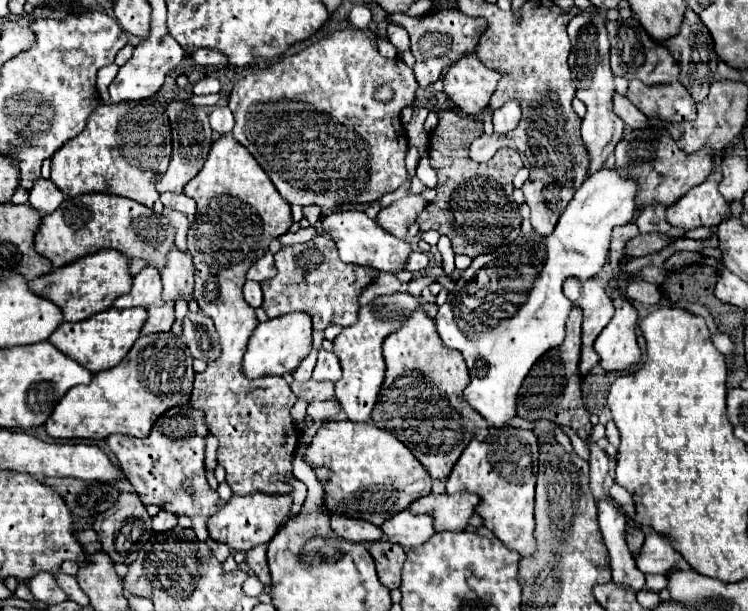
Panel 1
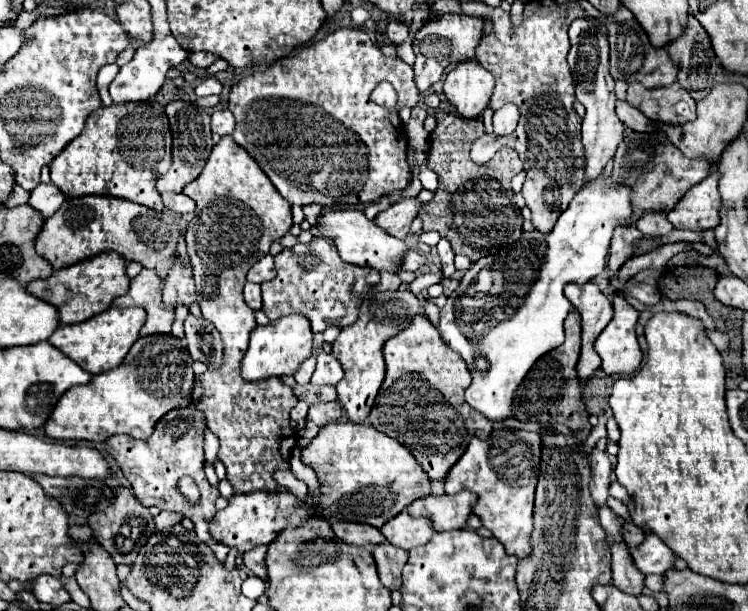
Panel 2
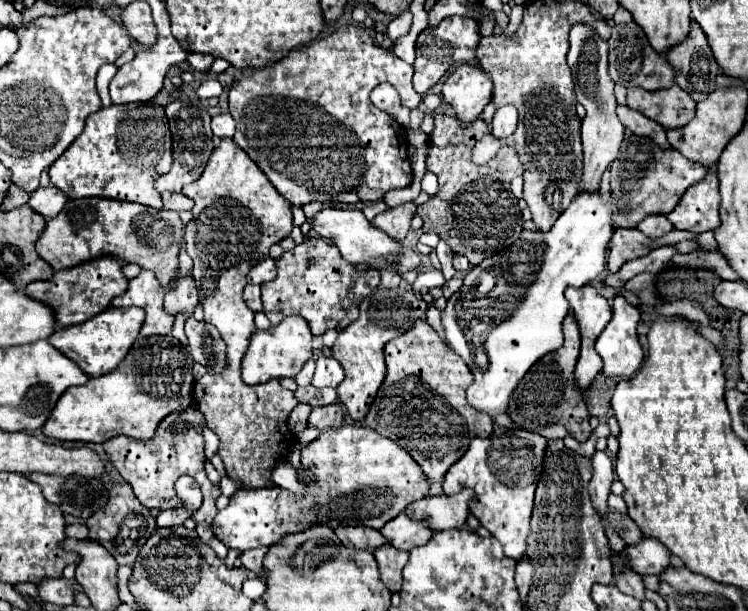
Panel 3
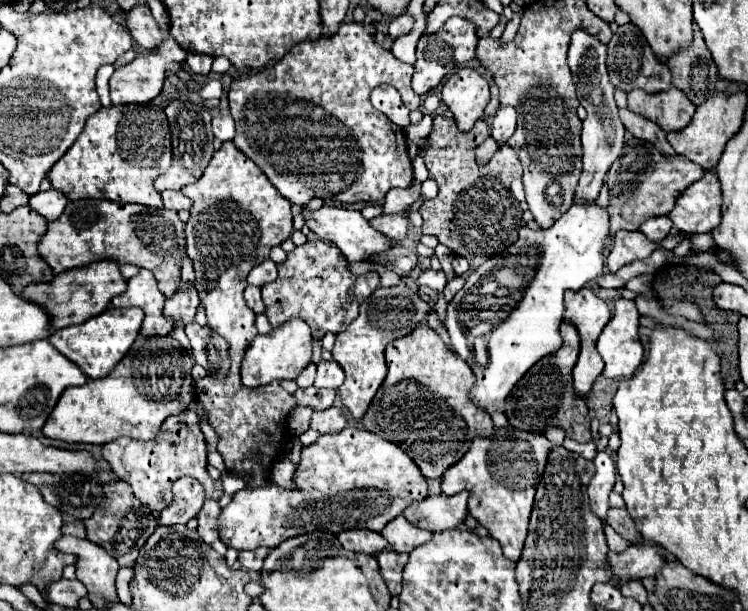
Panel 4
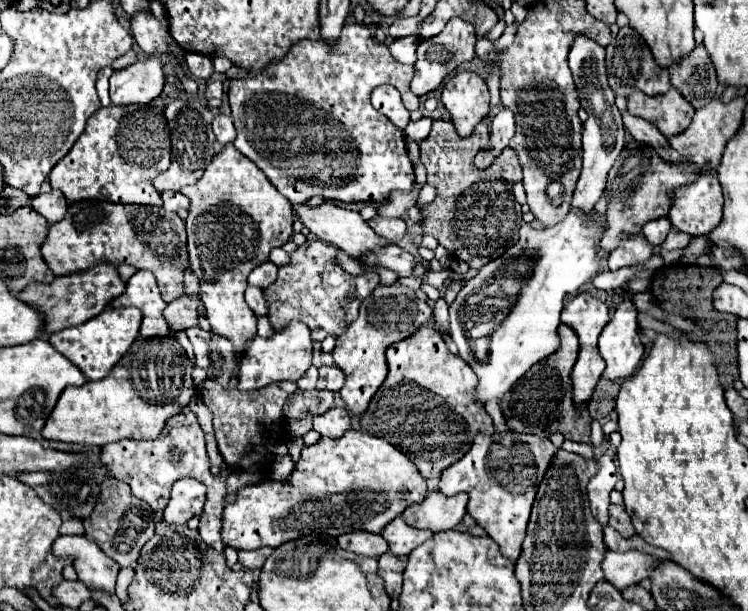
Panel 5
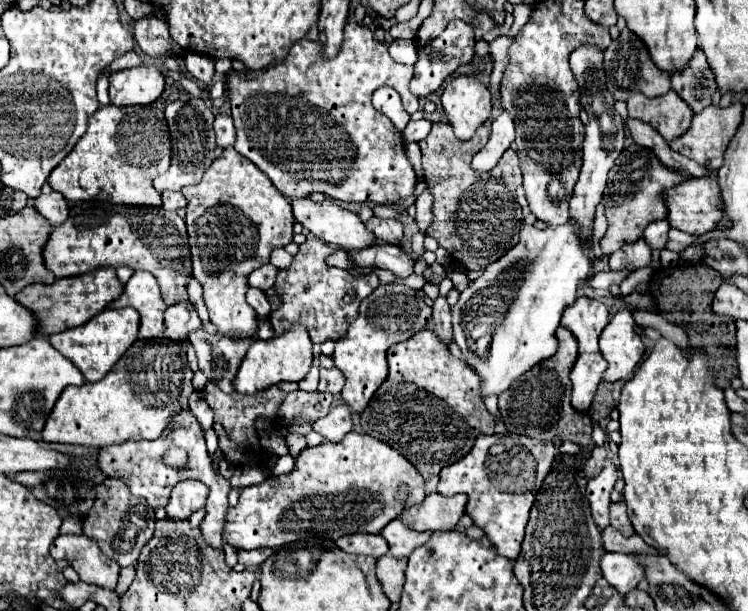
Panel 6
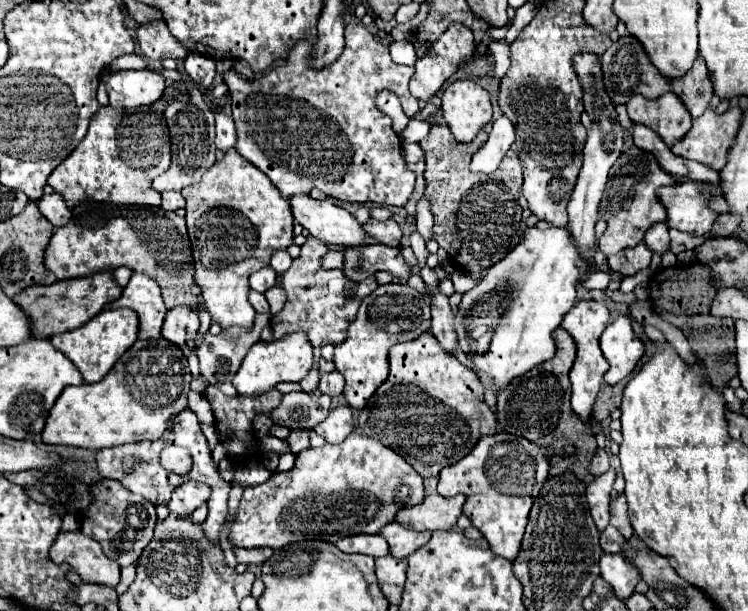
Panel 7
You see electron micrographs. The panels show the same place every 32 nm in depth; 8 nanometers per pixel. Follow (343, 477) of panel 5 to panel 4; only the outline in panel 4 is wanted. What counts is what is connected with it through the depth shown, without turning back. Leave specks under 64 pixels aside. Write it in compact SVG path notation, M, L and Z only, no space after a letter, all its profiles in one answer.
M346 428L340 434L320 436L314 444L304 446L302 460L296 466L294 482L298 488L282 488L274 482L268 482L256 488L246 486L244 490L236 492L234 500L220 514L220 540L236 550L256 550L260 546L276 548L276 544L292 536L308 534L314 530L338 534L342 530L366 528L380 532L384 524L400 516L410 502L420 502L428 496L426 478L422 476L420 468L412 462L412 458L396 444L362 428Z

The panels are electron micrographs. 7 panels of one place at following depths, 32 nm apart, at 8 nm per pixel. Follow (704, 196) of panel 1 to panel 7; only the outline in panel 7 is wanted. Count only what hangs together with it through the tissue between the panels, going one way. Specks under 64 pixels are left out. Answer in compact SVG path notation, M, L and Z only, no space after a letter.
M672 184L658 190L658 200L668 212L668 228L704 236L710 232L718 214L708 208L708 200L700 192L698 184Z

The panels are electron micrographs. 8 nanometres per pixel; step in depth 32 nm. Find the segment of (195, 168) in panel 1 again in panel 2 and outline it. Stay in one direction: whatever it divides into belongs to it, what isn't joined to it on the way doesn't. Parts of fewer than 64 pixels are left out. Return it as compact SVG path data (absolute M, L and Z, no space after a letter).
M170 102L166 108L166 116L170 122L170 130L172 130L172 138L174 138L174 146L172 146L172 166L170 170L156 182L156 190L158 192L182 192L182 188L186 184L190 184L192 180L196 180L210 156L210 150L214 146L212 142L212 132L210 132L210 114L192 104L192 102Z

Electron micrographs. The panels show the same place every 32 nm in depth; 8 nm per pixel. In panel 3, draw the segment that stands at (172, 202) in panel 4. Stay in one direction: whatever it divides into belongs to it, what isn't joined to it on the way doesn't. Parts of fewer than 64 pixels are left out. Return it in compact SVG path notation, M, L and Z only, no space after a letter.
M162 192L162 200L164 200L164 208L166 210L176 210L176 212L192 210L192 206L194 206L192 200L188 200L180 192Z

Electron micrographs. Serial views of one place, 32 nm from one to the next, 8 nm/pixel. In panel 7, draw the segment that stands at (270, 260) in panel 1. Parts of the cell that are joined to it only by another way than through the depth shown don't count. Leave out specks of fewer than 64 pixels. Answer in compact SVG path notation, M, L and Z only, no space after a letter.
M270 266L258 270L258 272L254 272L254 274L250 276L250 286L252 286L252 290L256 290L256 292L260 292L260 294L264 294L268 288L272 288L274 282L276 282L276 274L274 274L274 270L272 270Z

